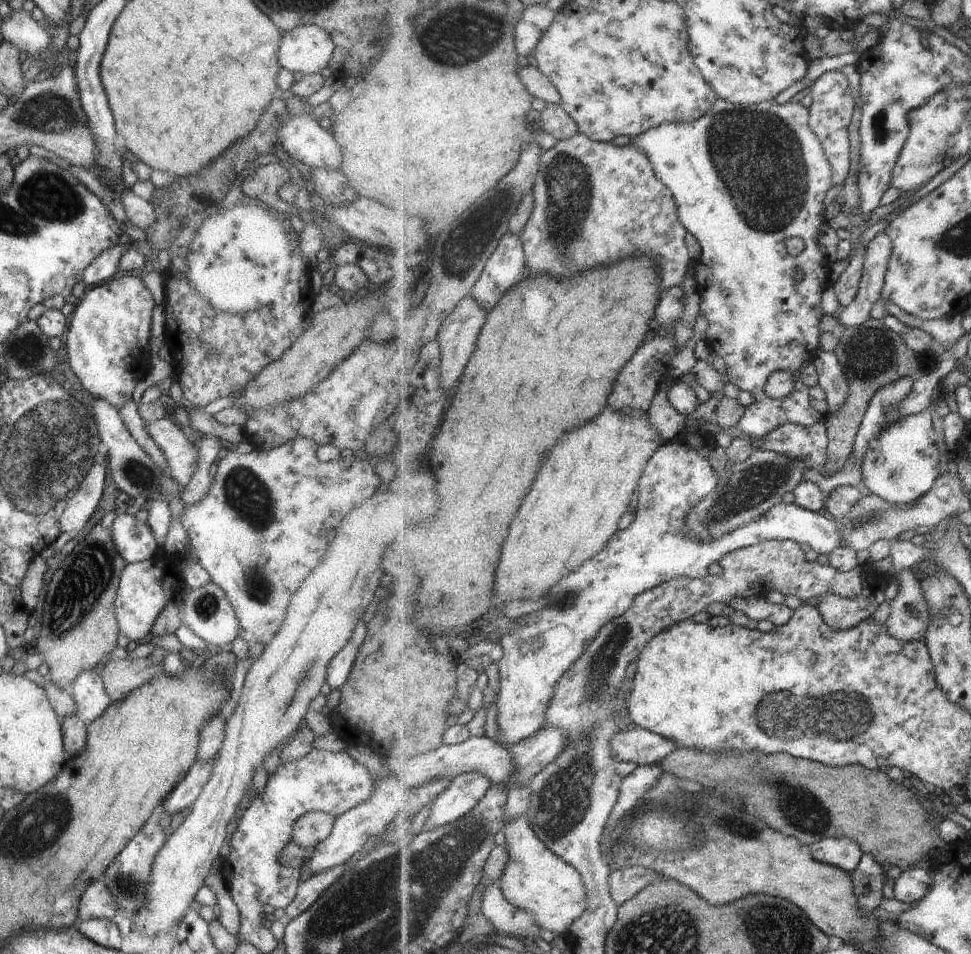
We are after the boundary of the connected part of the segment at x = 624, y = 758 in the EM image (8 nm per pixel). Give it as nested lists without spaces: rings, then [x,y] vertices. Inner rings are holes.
[[[637,726],[615,734],[611,740],[613,758],[620,762],[635,762],[639,767],[658,765],[678,748],[681,746],[677,742]]]

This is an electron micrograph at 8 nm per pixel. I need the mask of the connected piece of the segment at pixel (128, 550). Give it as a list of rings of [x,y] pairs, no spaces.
[[[133,514],[117,515],[110,530],[119,556],[126,564],[147,560],[157,551],[149,524],[136,519]]]

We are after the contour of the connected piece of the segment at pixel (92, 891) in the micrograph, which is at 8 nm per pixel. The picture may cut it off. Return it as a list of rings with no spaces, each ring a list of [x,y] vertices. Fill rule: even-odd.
[[[93,882],[87,886],[87,890],[81,894],[79,908],[77,908],[77,922],[93,918],[116,919],[117,902],[113,896],[109,896],[103,882]]]

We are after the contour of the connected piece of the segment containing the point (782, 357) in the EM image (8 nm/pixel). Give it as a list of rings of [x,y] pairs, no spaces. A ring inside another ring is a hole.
[[[718,99],[715,106],[711,108],[709,114],[705,114],[703,118],[695,120],[695,122],[665,122],[656,128],[647,130],[640,136],[630,138],[630,145],[641,148],[649,162],[652,162],[653,168],[656,170],[661,182],[672,191],[673,197],[680,210],[680,222],[684,224],[685,229],[693,234],[702,247],[702,256],[699,266],[701,274],[696,280],[702,280],[703,290],[700,295],[700,313],[707,320],[708,329],[706,331],[706,339],[709,339],[712,351],[723,358],[726,364],[726,374],[728,380],[739,387],[741,391],[748,391],[755,398],[746,412],[742,420],[739,422],[738,428],[743,435],[748,438],[761,438],[769,436],[773,430],[777,430],[779,426],[785,424],[797,424],[805,427],[813,427],[825,420],[825,416],[821,415],[815,407],[812,406],[810,398],[810,388],[802,381],[801,368],[805,364],[814,363],[817,354],[820,352],[819,342],[821,337],[821,318],[823,318],[823,310],[821,310],[821,298],[825,292],[825,284],[829,280],[831,274],[831,258],[821,250],[819,244],[819,234],[821,234],[821,226],[825,221],[825,208],[823,209],[823,200],[827,196],[827,192],[834,185],[833,166],[827,158],[827,152],[821,144],[821,140],[815,135],[810,128],[810,108],[805,108],[799,102],[785,102],[784,104],[776,104],[773,100],[770,102],[761,102],[760,104],[741,105],[724,99]],[[789,238],[800,238],[804,242],[804,250],[797,256],[791,256],[785,248],[785,240]],[[795,270],[800,270],[803,278],[800,282],[795,280]],[[778,371],[791,372],[795,380],[794,396],[785,400],[774,400],[767,396],[765,386],[771,374]]]

